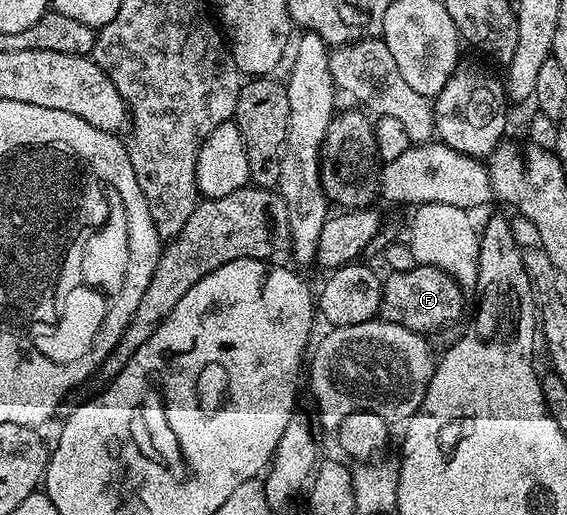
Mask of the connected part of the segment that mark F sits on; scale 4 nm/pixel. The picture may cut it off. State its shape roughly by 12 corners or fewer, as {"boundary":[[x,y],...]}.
{"boundary":[[428,264],[388,272],[379,319],[421,334],[454,323],[465,293]]}

